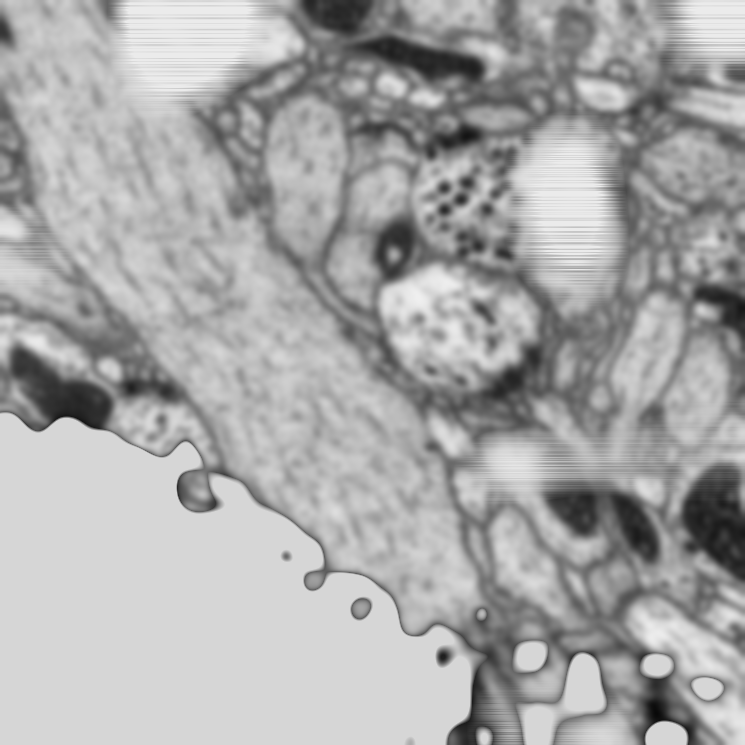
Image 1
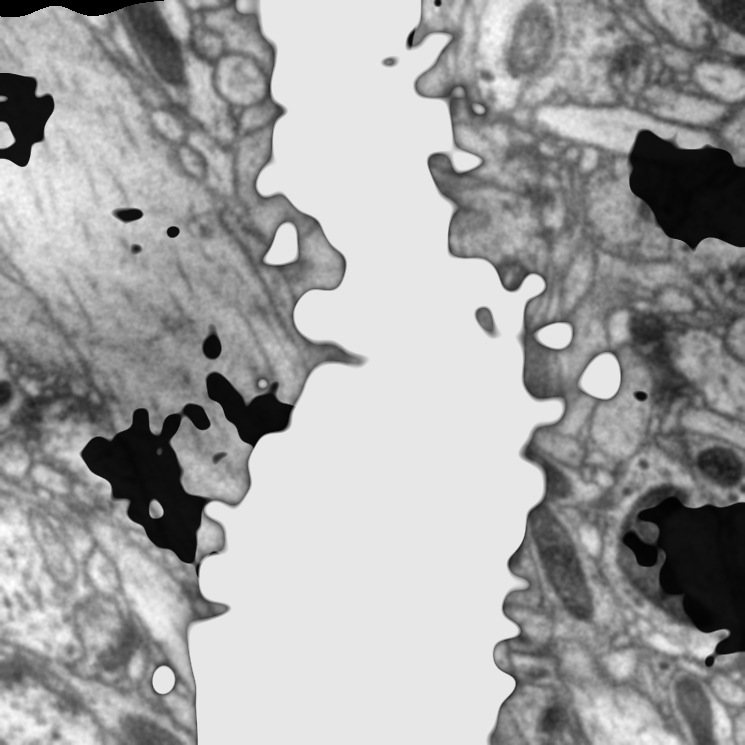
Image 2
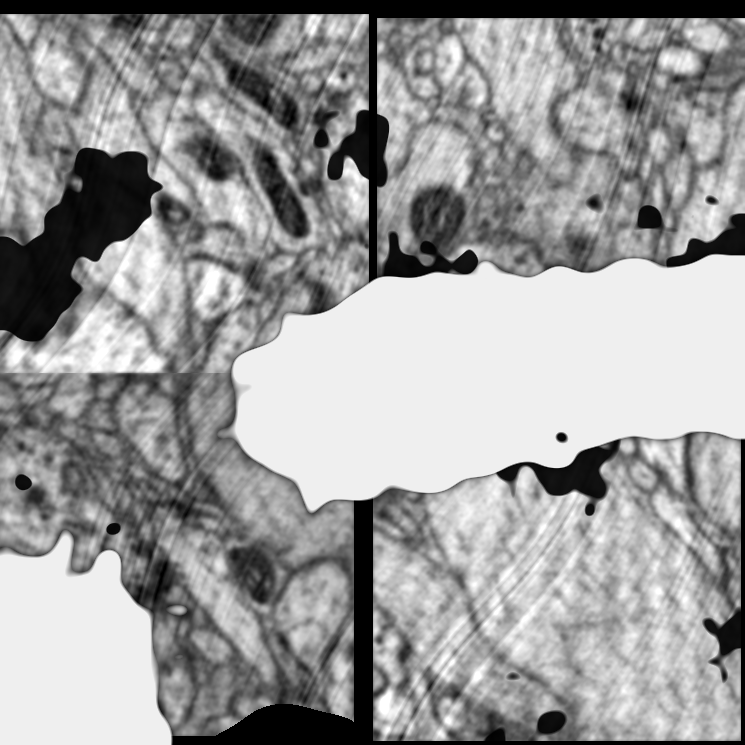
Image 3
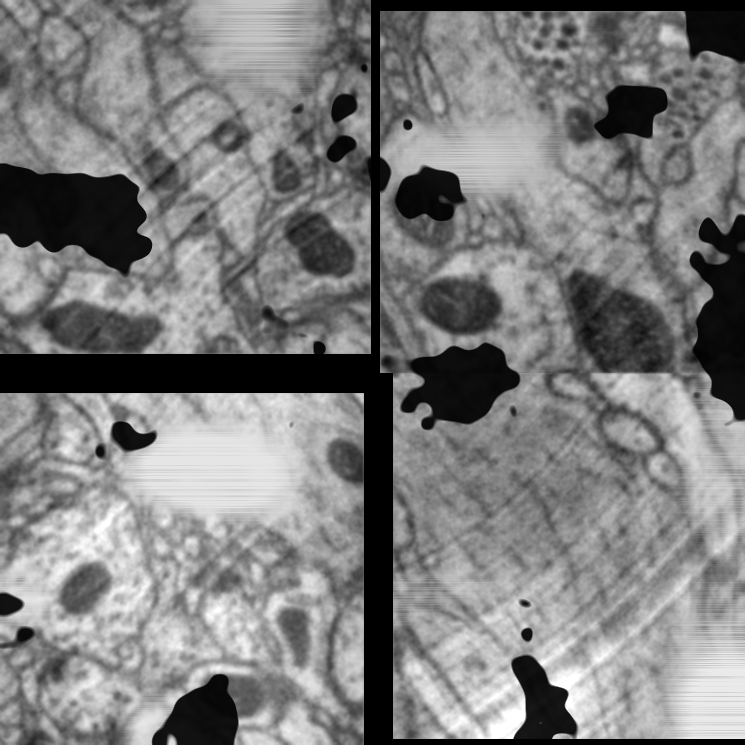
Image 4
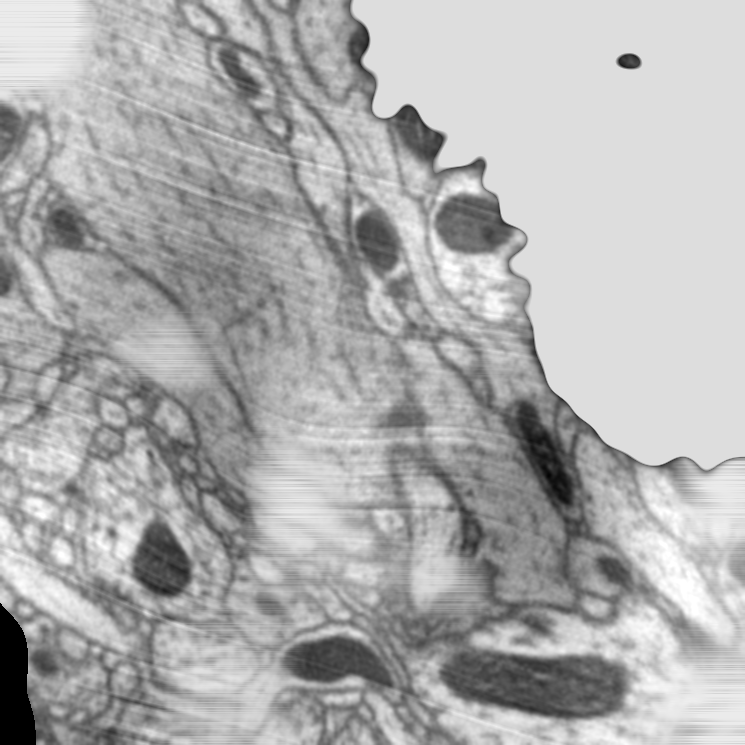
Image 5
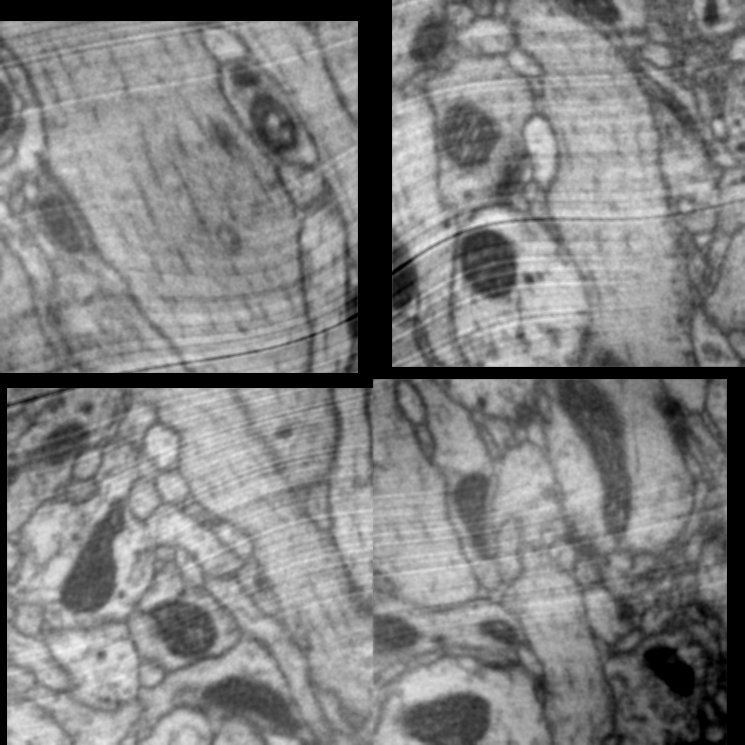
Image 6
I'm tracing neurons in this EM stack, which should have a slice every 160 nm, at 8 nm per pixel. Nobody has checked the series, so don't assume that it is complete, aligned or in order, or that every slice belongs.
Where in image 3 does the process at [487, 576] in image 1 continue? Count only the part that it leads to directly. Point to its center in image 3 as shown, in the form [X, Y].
[54, 122]

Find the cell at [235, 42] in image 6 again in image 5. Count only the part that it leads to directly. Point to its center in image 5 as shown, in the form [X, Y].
[199, 19]

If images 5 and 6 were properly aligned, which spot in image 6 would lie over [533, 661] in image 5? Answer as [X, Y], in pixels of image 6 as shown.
[427, 696]

